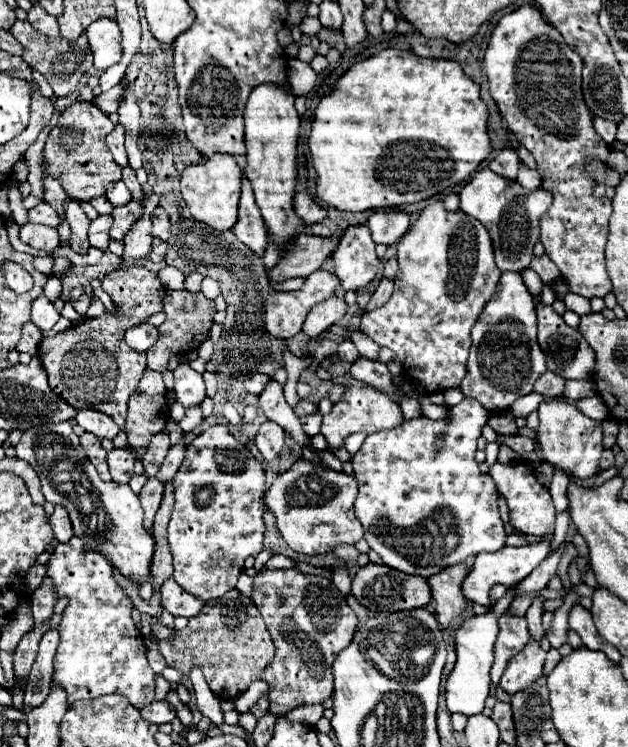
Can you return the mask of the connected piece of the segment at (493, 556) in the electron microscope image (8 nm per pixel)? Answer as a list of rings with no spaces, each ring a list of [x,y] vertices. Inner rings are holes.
[[[538,540],[538,542],[530,542],[526,546],[514,548],[514,546],[504,546],[498,552],[482,552],[476,556],[474,568],[470,570],[470,574],[466,576],[464,582],[464,596],[470,598],[470,602],[482,604],[482,606],[490,606],[488,600],[488,590],[496,584],[502,584],[506,588],[516,586],[520,580],[524,580],[544,558],[548,558],[548,554],[552,552],[552,540]]]

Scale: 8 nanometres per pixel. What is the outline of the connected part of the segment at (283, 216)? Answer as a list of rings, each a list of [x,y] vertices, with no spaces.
[[[258,84],[246,102],[244,124],[246,124],[246,158],[248,164],[244,174],[252,182],[256,204],[266,222],[268,234],[274,236],[282,248],[290,238],[304,232],[304,222],[294,214],[292,198],[296,186],[296,142],[300,116],[294,108],[294,90],[288,86]]]

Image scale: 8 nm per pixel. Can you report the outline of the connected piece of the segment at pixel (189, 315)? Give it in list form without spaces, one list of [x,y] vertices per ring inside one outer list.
[[[168,290],[164,298],[164,324],[158,326],[160,338],[156,340],[156,346],[150,348],[148,354],[148,368],[164,374],[168,370],[168,362],[172,356],[198,350],[204,340],[210,338],[210,328],[214,324],[214,300],[206,298],[202,292],[190,292],[190,290]]]

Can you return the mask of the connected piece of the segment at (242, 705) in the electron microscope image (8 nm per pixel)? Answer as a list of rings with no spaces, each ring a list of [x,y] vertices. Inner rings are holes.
[[[258,680],[258,682],[254,682],[246,692],[242,692],[240,694],[240,698],[236,698],[234,700],[234,704],[236,704],[236,710],[238,712],[248,712],[262,696],[266,696],[268,694],[268,686],[266,686],[266,682],[264,680]]]

